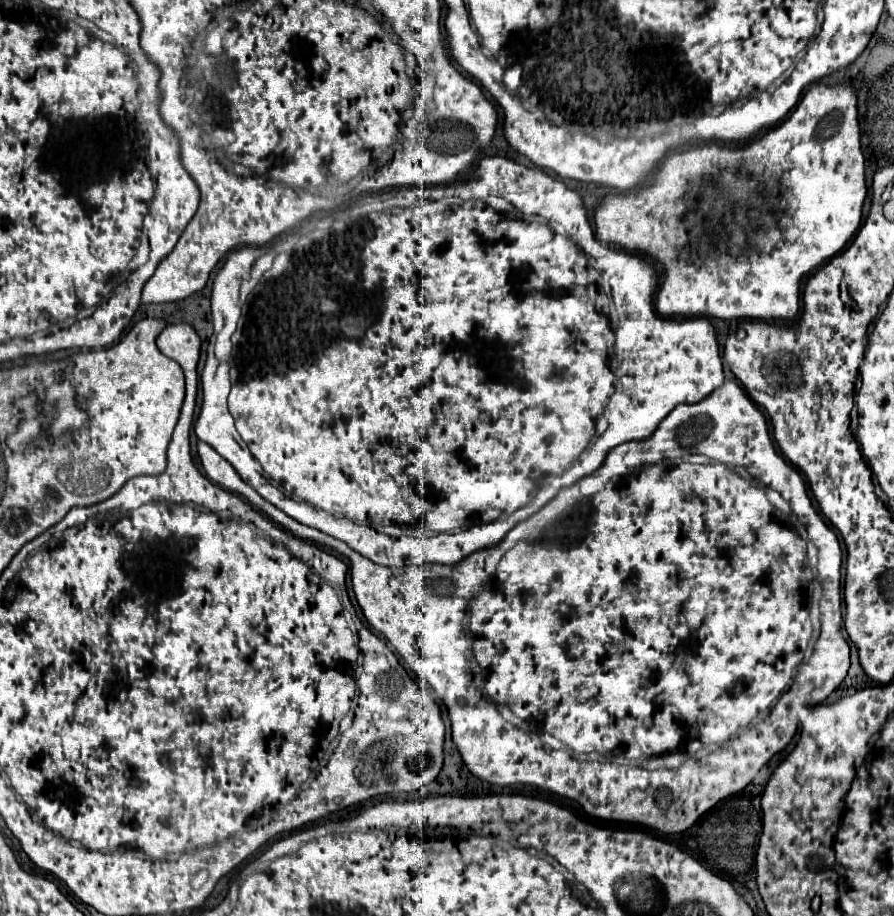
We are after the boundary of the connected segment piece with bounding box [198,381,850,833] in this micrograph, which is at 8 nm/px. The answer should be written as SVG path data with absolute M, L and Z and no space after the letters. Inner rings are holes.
M726 381L722 387L718 387L704 401L674 407L674 411L658 425L658 429L654 431L654 435L650 439L630 441L626 445L618 445L616 451L610 451L604 465L596 473L592 473L590 477L584 479L584 483L590 483L592 493L604 487L602 491L576 501L571 507L572 500L566 499L565 492L561 490L552 501L548 502L537 513L516 525L511 531L514 547L510 551L506 551L504 557L498 561L498 567L496 567L492 577L485 569L486 559L490 557L490 549L477 551L454 565L428 563L428 565L422 565L422 567L406 565L402 569L376 565L370 559L356 553L354 549L350 549L344 541L294 521L284 511L280 511L278 507L274 507L272 503L262 499L250 485L246 485L240 479L240 475L234 471L234 467L222 455L218 455L208 443L198 441L198 457L200 457L200 463L202 463L202 469L204 469L206 477L210 481L218 483L220 487L224 487L232 493L242 495L246 501L250 501L252 505L262 509L268 517L272 517L278 525L282 525L286 531L290 531L290 533L294 533L294 535L298 535L306 541L318 543L322 547L340 551L350 559L350 563L352 563L352 587L354 587L356 599L358 599L358 603L364 611L366 621L386 637L388 644L394 647L394 651L397 654L400 653L398 655L407 669L420 679L422 685L426 683L436 694L437 701L448 707L448 717L450 717L450 723L452 723L452 741L456 743L456 747L458 747L466 767L472 771L472 775L480 777L482 781L496 783L496 785L512 785L512 783L536 785L540 789L546 789L546 791L552 791L552 793L558 793L562 797L578 801L588 815L598 817L598 819L640 823L640 825L658 829L662 833L686 831L688 827L692 827L696 823L696 819L700 815L704 815L708 809L712 809L718 801L742 791L756 777L756 773L776 753L780 753L790 743L790 739L794 737L794 733L798 729L798 719L782 715L782 705L778 705L778 707L774 705L774 709L770 711L770 715L766 719L755 718L756 722L754 723L753 719L758 717L760 713L766 713L772 707L772 703L778 699L778 695L786 689L792 669L804 657L804 651L806 651L810 635L812 635L812 623L810 623L810 613L808 613L808 599L812 595L812 581L810 579L815 579L818 582L818 585L815 584L814 592L819 592L819 583L822 585L822 599L820 599L822 631L820 631L818 641L814 643L812 657L804 665L800 665L798 673L796 673L798 679L802 679L802 703L810 703L810 705L822 703L844 681L844 677L848 673L848 667L850 667L850 645L844 639L842 631L843 611L842 595L840 595L842 549L840 549L838 537L822 521L822 517L816 513L816 509L812 507L812 501L808 497L806 483L804 483L802 475L790 463L786 463L784 457L780 457L776 453L776 449L772 445L772 439L770 439L770 433L768 433L768 423L766 423L766 417L762 415L762 411L732 381ZM793 516L797 517L804 527L793 527ZM469 606L470 631L474 635L467 631L468 628L465 623ZM481 667L484 681L486 681L484 683L484 689L488 693L486 697L484 697L482 689L478 689L476 683L474 683L474 670L481 670ZM498 703L510 705L514 715L518 715L524 721L536 723L536 727L540 727L542 731L546 732L539 734L534 733L534 731L524 731L522 727L516 727L516 725L504 721L504 717L498 710Z

